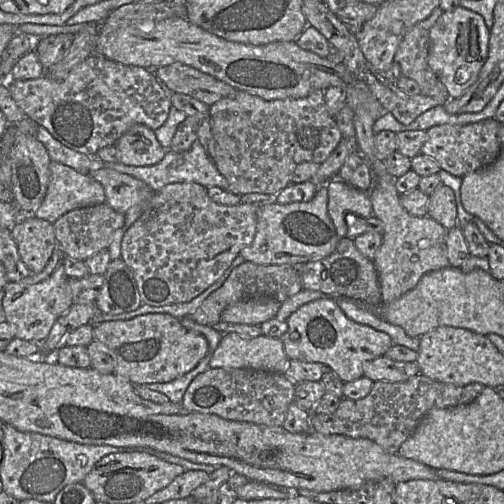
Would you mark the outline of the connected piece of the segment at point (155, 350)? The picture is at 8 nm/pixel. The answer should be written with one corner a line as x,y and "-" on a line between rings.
149,313
134,317
130,320
106,321
93,325
94,339
103,343
110,351
115,362
115,375
118,375
132,384
150,384
157,382
169,382
193,370
208,354
209,345
207,339
200,333
189,330
181,324
181,320
166,313

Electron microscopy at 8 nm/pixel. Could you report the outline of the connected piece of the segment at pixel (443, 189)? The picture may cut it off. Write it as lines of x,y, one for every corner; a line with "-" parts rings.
441,183
429,195
427,215
447,230
457,226
458,212
454,191

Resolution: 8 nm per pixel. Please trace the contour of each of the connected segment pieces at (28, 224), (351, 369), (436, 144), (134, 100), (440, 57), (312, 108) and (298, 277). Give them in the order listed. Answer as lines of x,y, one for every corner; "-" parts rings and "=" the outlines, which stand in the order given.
27,215
11,228
11,234
30,272
42,272
57,245
53,223
=
332,298
314,300
300,306
286,320
287,331
280,337
286,355
289,359
303,362
315,362
325,365
329,370
335,372
344,383
352,382
363,376
364,363
383,356
387,350
394,345
391,337
370,326
359,324
348,318
337,301
=
495,118
465,125
435,125
426,131
427,138
420,153
435,160
440,168
448,173
464,177
489,166
498,158
500,153
499,127
500,123
=
92,54
76,65
65,79
54,80
44,74
35,79
10,80
9,90
26,116
45,127
65,146
90,156
96,156
106,146
115,146
117,140
135,124
158,129
167,120
172,107
171,97
166,95
153,71
115,62
98,54
=
463,7
444,11
431,28
428,65
445,86
450,99
458,98
476,81
488,56
490,29
483,17
=
237,90
209,106
212,137
208,153
219,172
227,179
230,192
239,196
250,193
276,195
292,183
292,175
301,162
322,164
343,138
335,119
330,115
323,91
303,98
266,100
=
245,261
234,268
224,283
213,291
192,315
188,316
199,324
212,326
221,321
220,317
225,308
243,300
272,298
282,303
303,289
303,268
304,263
262,265

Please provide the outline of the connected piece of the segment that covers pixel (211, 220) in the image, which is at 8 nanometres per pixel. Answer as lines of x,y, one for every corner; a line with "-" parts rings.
172,183
153,192
145,205
145,212
129,227
125,229
121,242
121,258
131,268
142,304
164,306
176,303
189,302
207,290
216,280
222,277
231,266
233,260
239,256
242,249
252,244
258,222
258,209
264,202
240,203
234,206
225,206
214,202
207,193
207,188
198,183

